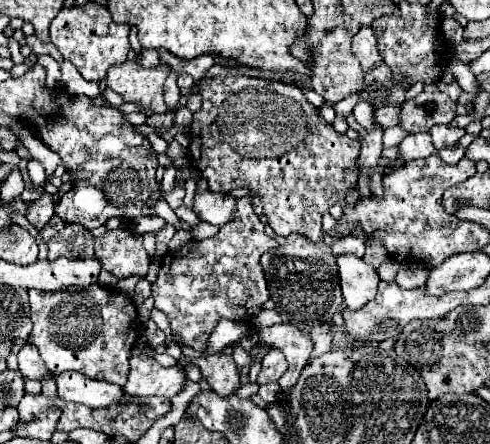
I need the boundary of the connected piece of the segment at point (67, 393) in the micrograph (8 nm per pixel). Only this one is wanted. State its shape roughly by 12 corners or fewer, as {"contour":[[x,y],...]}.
{"contour":[[75,371],[57,375],[57,395],[93,409],[127,397],[119,385]]}

